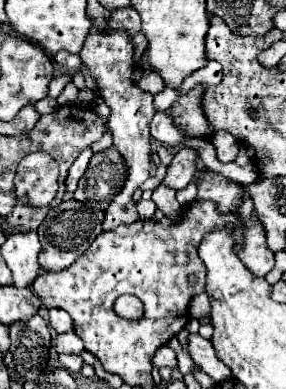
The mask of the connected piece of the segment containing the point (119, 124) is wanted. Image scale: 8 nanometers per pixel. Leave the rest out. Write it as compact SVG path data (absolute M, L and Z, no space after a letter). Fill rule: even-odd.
M92 28L88 34L88 40L80 52L80 58L82 58L84 66L90 70L90 74L94 76L94 80L98 82L98 86L102 90L102 98L106 100L106 104L112 110L106 126L112 130L114 146L118 148L118 152L122 154L122 158L128 164L128 180L126 180L122 192L110 202L110 206L106 210L104 224L102 224L104 230L114 230L120 224L132 224L132 222L140 220L136 206L132 202L132 194L150 176L152 144L150 144L148 124L150 124L152 116L156 114L156 110L152 104L152 96L146 94L144 90L140 90L138 86L134 86L134 82L130 82L132 54L130 54L130 42L126 42L126 34L106 34L104 30Z

